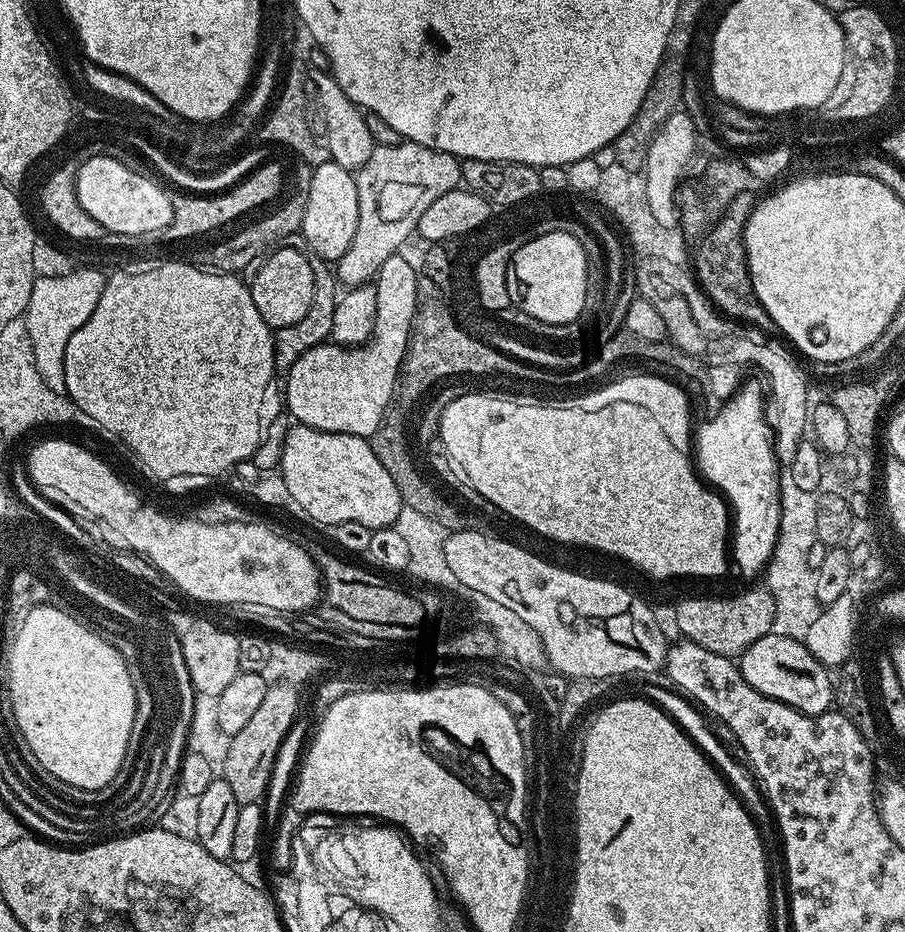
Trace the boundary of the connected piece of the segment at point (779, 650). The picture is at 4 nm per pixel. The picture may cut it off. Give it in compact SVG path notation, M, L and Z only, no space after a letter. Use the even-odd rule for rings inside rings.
M775 634L763 636L740 653L738 663L742 678L746 678L746 682L750 682L754 690L778 702L786 702L786 706L794 710L805 712L808 716L817 716L833 707L833 673L822 662L818 662L814 654L810 654L803 640Z

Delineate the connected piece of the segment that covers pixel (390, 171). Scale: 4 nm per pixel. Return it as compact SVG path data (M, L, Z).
M401 142L377 144L366 166L355 173L358 186L358 230L350 250L335 261L334 275L341 285L356 288L359 284L375 281L382 262L397 255L408 239L413 238L422 214L442 194L461 187L461 161L442 150L421 144Z

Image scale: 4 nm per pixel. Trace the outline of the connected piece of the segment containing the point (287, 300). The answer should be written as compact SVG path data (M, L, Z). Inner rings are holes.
M281 245L273 249L255 269L256 274L249 281L251 297L254 306L258 309L258 314L262 316L262 320L266 322L269 328L275 330L294 325L300 322L302 318L309 313L310 306L313 305L314 298L314 272L311 259L301 249Z

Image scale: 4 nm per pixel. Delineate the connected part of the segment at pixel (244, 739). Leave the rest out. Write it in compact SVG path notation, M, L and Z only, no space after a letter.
M291 683L270 684L266 698L262 698L258 710L250 717L250 722L238 730L227 741L228 749L223 749L224 772L222 778L230 782L234 798L240 805L246 803L260 804L268 792L268 783L272 780L272 771L276 768L276 759L280 756L280 747L296 720L296 692Z

